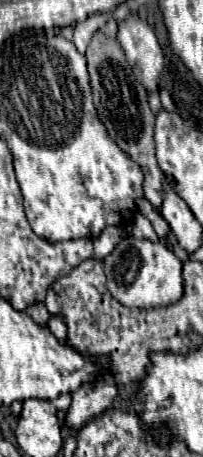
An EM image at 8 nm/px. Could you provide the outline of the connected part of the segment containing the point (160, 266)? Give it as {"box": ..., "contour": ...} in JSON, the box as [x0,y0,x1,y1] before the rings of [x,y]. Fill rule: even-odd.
{"box":[103,236,183,310],"contour":[[[127,236],[103,260],[103,268],[107,274],[107,288],[119,302],[123,302],[123,306],[151,310],[159,306],[171,306],[183,296],[183,264],[163,242],[153,244],[149,240]]]}

